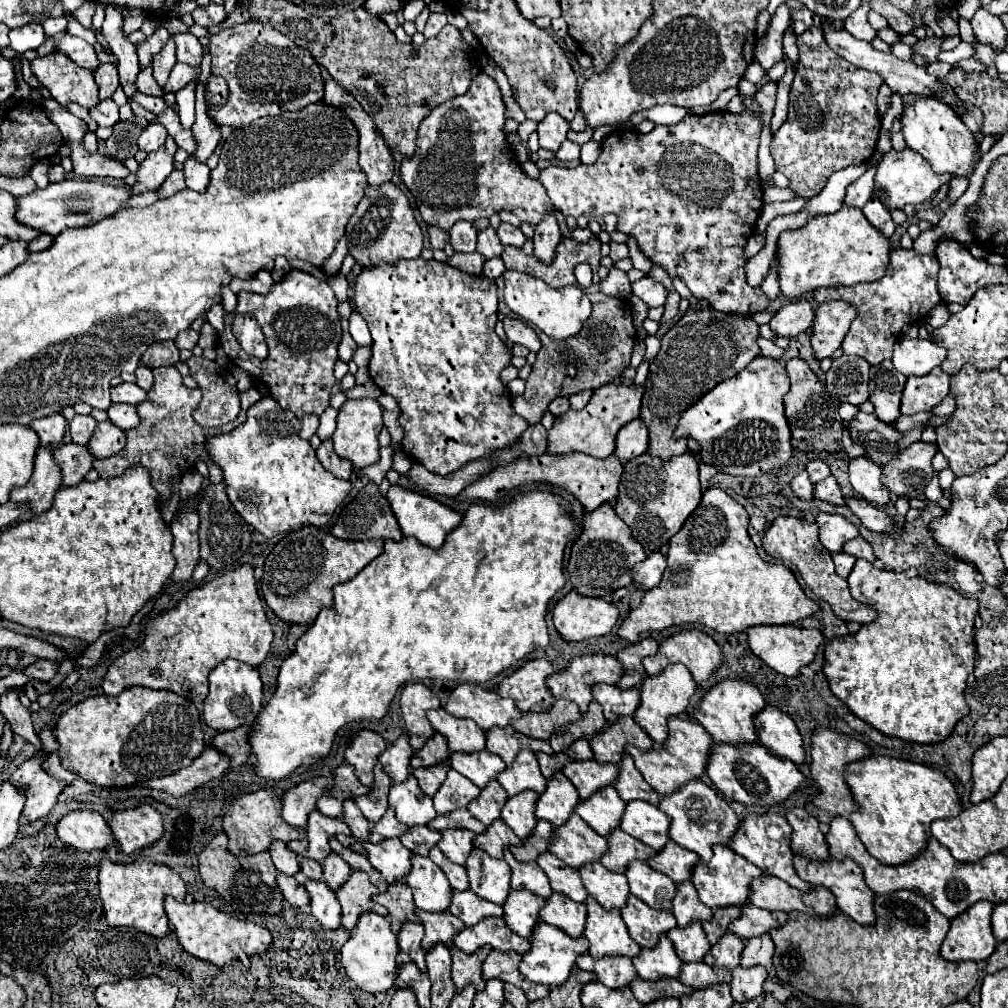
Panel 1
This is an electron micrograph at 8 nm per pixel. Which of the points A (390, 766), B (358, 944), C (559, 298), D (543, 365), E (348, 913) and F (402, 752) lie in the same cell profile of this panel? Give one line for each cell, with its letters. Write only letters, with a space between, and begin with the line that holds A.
A F
B
C
D
E

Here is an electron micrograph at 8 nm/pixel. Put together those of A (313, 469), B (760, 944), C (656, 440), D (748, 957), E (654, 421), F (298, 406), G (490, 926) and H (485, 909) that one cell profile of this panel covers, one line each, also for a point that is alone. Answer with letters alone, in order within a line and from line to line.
A
B D
C E
F
G
H

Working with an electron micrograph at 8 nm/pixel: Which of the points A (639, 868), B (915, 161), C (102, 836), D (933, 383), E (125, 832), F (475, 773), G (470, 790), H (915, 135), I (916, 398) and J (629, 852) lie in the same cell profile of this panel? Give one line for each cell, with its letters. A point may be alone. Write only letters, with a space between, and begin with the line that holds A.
A
B
C
D I
E
F
G
H
J

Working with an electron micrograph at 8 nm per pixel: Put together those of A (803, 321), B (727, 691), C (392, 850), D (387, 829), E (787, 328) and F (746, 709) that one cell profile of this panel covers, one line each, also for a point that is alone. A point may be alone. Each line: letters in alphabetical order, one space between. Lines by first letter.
A E
B F
C
D

